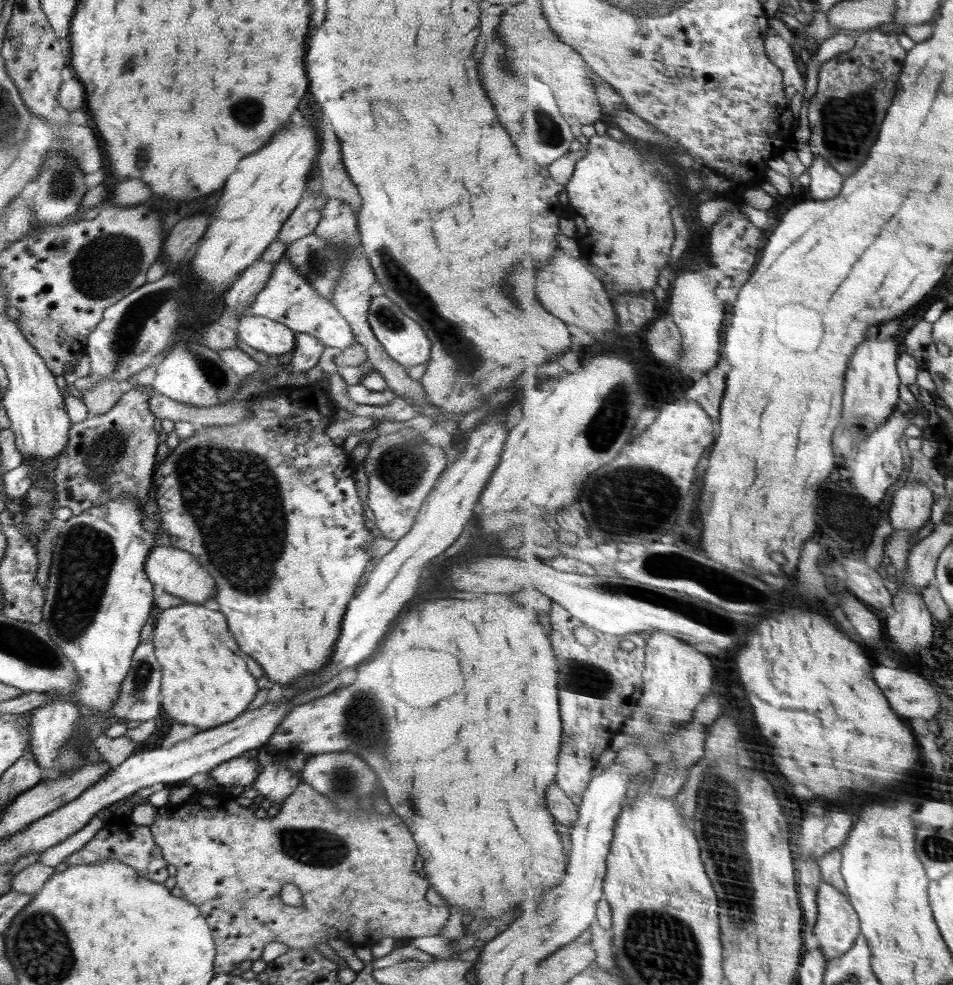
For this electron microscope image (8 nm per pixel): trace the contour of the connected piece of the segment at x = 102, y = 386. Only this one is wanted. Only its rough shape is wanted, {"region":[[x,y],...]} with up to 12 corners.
{"region":[[101,378],[82,402],[88,415],[110,411],[122,396],[120,381]]}

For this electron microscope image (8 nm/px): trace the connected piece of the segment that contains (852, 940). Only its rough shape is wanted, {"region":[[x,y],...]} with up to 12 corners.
{"region":[[824,883],[815,935],[828,960],[862,936],[850,896]]}

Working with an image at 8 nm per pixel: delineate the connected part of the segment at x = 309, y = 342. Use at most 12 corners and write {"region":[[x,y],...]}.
{"region":[[295,332],[289,366],[306,372],[326,348],[315,336]]}

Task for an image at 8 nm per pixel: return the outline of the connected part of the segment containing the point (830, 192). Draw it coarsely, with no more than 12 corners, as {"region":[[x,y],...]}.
{"region":[[814,156],[808,172],[815,200],[842,192],[846,176]]}

